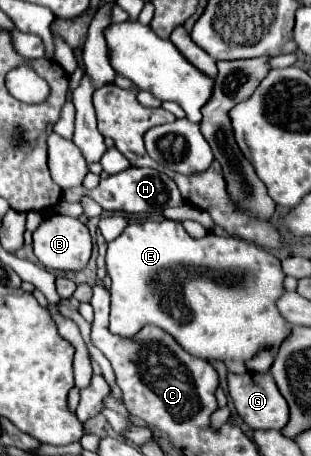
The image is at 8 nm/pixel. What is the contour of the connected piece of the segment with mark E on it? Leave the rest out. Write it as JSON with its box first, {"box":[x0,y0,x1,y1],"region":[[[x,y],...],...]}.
{"box":[107,219,291,361],"region":[[[163,219],[163,221],[143,221],[143,223],[129,223],[125,227],[125,231],[115,239],[115,241],[109,241],[107,243],[107,273],[113,281],[111,285],[111,333],[115,335],[121,335],[121,337],[133,337],[141,327],[145,325],[157,325],[161,327],[163,331],[167,331],[187,353],[195,355],[195,357],[201,357],[205,361],[211,361],[211,359],[219,359],[219,361],[225,361],[225,359],[239,359],[239,361],[247,361],[251,359],[259,349],[279,349],[279,345],[283,343],[283,339],[291,333],[291,329],[287,327],[285,319],[281,317],[281,313],[277,311],[275,307],[275,301],[285,293],[283,289],[283,279],[285,279],[285,273],[281,269],[281,261],[265,251],[263,247],[255,245],[255,243],[249,243],[249,241],[243,241],[243,239],[237,239],[237,237],[219,237],[215,233],[207,233],[205,237],[201,239],[193,239],[179,221],[169,221],[169,219]]]}

